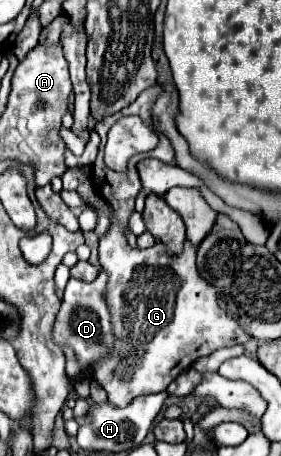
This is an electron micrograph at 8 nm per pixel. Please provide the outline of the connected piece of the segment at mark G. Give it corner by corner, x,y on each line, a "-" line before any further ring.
151,86
143,90
131,106
95,124
95,130
101,136
101,146
93,164
93,188
103,196
107,192
109,198
105,200
113,210
111,226
99,240
99,262
109,274
109,290
105,292
105,298
109,298
113,328
117,330
117,354
113,354
109,362
101,362
101,366
93,370
93,378
97,378
97,382
107,390
109,400
115,406
127,406
133,398
143,394
163,392
183,370
187,370
197,360
199,348
201,356
209,356
219,348
245,344
251,340
241,324
233,320
225,310
221,310
217,302
217,288
199,274
195,264
197,248
189,240
185,242
181,254
171,254
167,248
133,250
127,244
125,230
129,216
135,212
135,198
142,188
137,163
145,158
159,158
167,164
175,164
175,152
169,140
159,134
161,142
155,150
133,156
129,160
129,172
117,174
107,170
103,162
105,134
117,122
117,118
129,114
139,114
147,124
153,124
151,108
161,92
161,86

